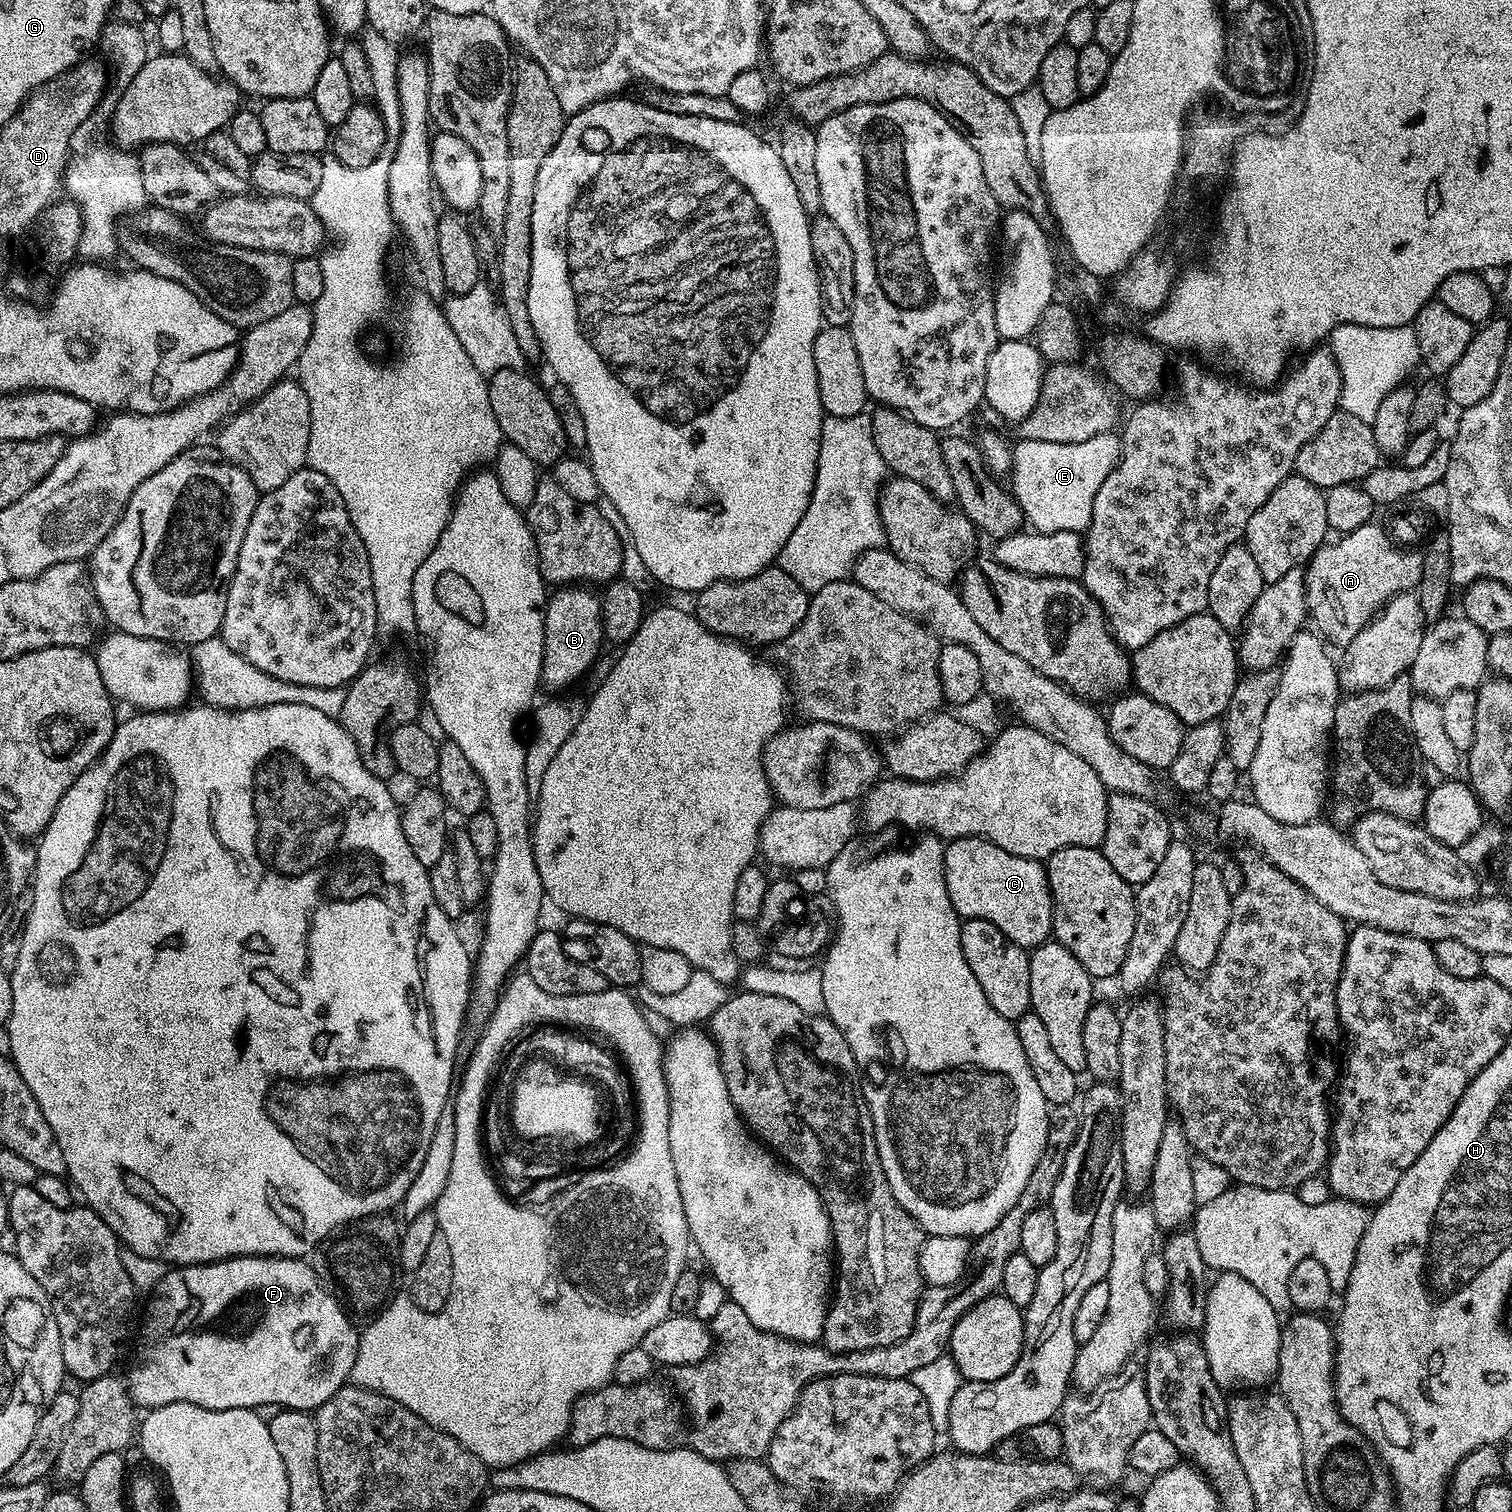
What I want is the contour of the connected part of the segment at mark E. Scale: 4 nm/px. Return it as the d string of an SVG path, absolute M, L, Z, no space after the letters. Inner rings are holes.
M1115 431L1073 444L1020 440L1012 449L1010 491L1033 529L1083 533L1094 510L1094 494L1098 494L1098 486L1106 482L1119 460L1120 437Z

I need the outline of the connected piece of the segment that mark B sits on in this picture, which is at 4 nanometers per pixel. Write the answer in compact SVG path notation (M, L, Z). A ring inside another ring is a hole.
M564 586L547 597L544 605L544 653L542 654L541 685L546 689L560 694L563 688L576 684L591 668L592 663L600 656L600 644L605 643L604 623L600 613L600 596L592 593L588 586Z

